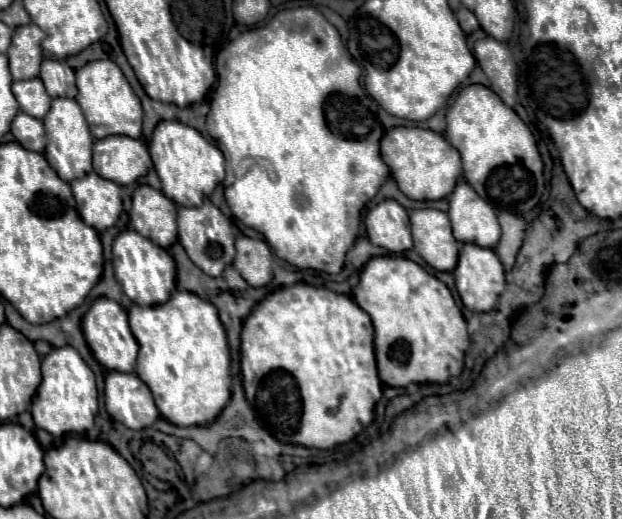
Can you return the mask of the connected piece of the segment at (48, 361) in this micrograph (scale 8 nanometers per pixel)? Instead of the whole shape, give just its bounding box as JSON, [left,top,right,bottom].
[30,346,98,436]

